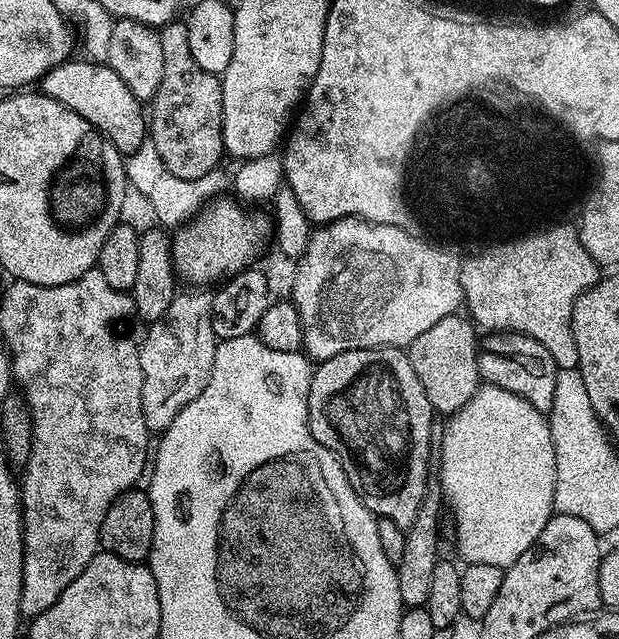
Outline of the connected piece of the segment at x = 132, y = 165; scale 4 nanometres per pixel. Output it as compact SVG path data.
M150 140L143 142L139 149L126 157L124 166L130 187L147 197L154 210L156 221L167 228L181 226L190 221L208 202L224 190L225 178L219 170L207 173L197 180L183 180L175 176L157 153L157 148Z

